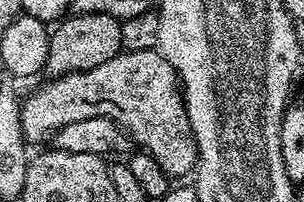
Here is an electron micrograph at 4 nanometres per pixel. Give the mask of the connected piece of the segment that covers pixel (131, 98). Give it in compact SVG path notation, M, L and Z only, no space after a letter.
M120 50L109 62L101 62L101 66L93 66L93 70L74 72L68 76L56 76L46 81L48 84L40 86L36 92L31 92L22 101L19 109L21 122L41 122L41 118L51 118L51 108L59 106L125 106L125 122L129 130L141 134L141 142L138 147L149 153L165 170L168 178L175 176L190 177L195 170L195 161L198 160L197 146L193 138L193 130L189 126L189 114L185 110L183 101L183 89L179 87L179 78L176 76L173 66L159 53L158 50L137 50L129 52Z

